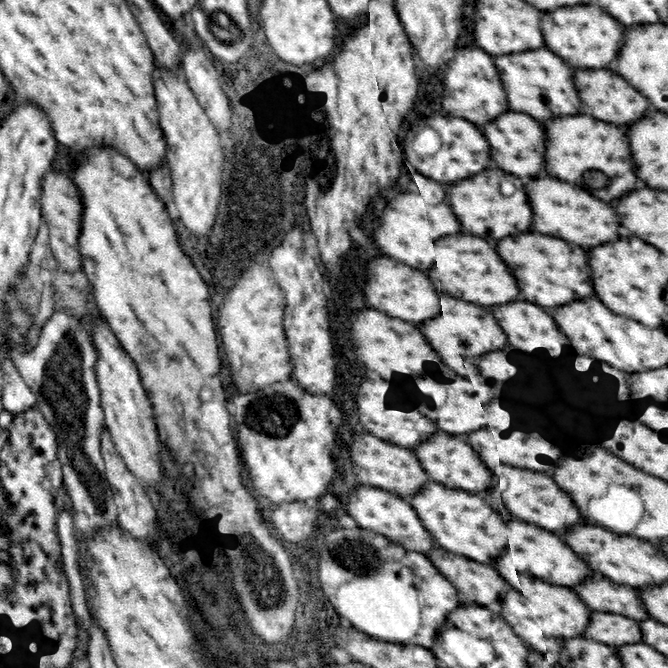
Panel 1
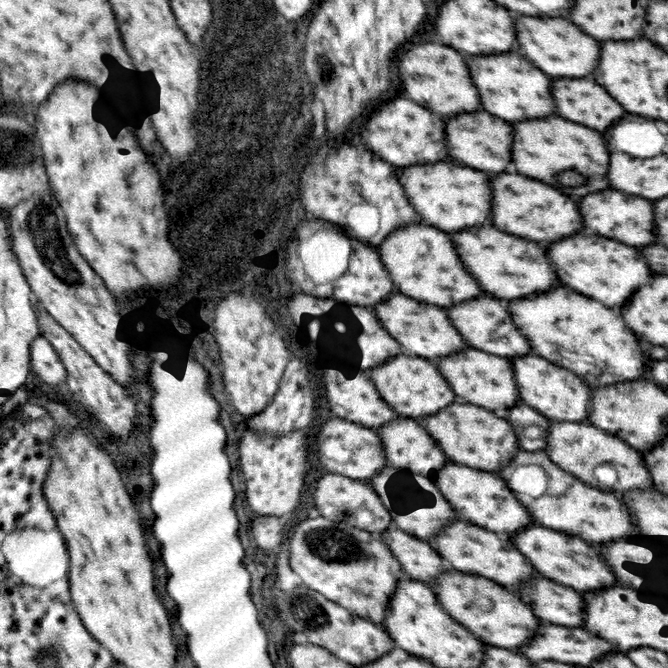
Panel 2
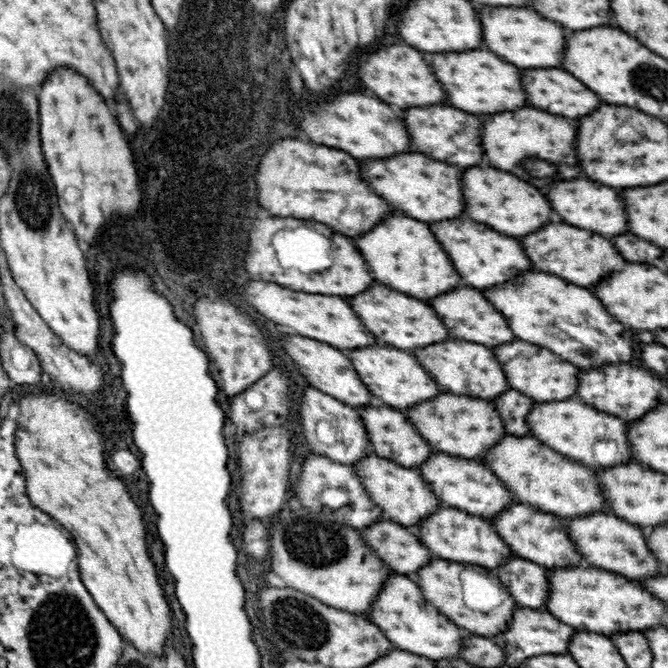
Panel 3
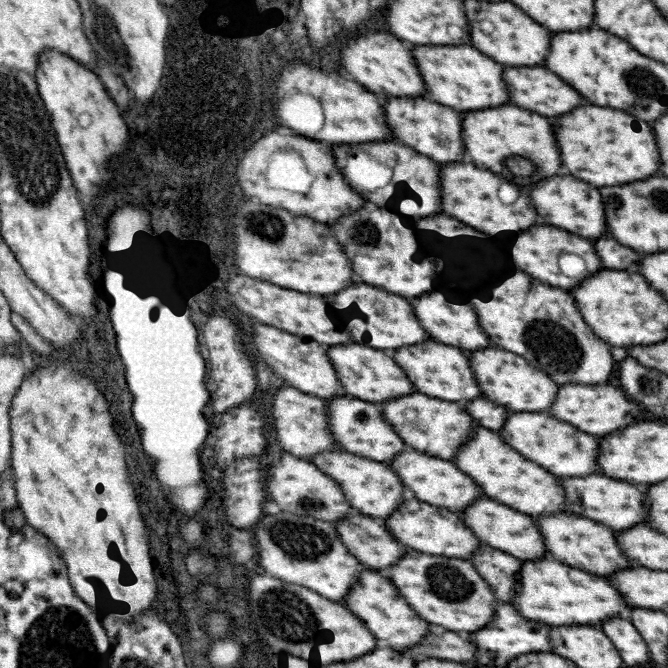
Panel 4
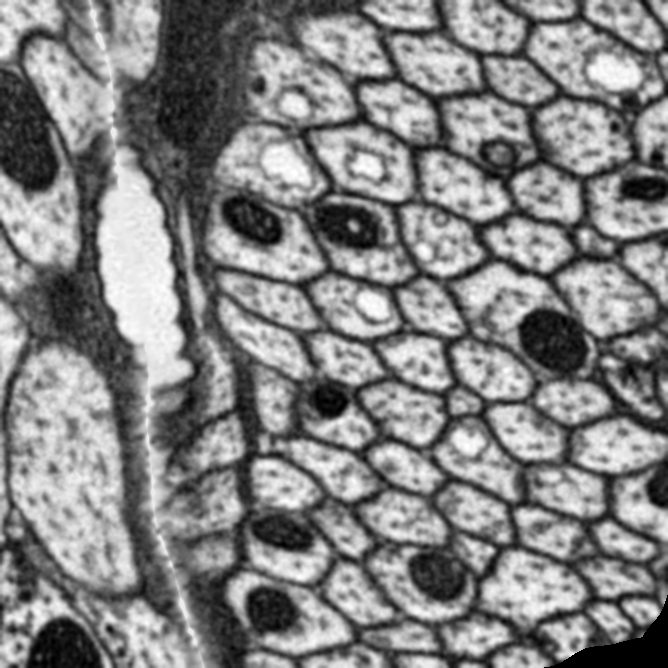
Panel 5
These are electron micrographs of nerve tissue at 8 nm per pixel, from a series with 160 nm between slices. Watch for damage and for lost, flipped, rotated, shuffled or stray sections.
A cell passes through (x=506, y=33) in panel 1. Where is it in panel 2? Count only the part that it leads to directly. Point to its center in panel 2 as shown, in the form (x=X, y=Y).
(x=472, y=23)

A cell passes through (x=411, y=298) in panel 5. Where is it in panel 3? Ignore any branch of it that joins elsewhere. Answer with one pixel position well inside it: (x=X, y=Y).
(x=467, y=316)

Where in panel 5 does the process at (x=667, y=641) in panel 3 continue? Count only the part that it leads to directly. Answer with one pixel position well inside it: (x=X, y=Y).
(x=645, y=612)

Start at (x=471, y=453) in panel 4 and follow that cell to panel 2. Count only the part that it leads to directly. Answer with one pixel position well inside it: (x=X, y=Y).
(x=570, y=507)

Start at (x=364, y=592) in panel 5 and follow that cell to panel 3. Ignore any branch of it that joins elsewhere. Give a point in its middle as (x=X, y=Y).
(x=403, y=616)

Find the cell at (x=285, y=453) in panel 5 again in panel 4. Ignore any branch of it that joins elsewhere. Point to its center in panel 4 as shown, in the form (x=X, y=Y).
(x=372, y=489)

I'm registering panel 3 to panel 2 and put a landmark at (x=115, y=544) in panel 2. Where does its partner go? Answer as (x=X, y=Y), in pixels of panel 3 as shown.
(x=119, y=542)

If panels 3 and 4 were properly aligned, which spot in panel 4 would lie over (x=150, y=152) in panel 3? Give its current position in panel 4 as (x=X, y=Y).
(x=158, y=149)

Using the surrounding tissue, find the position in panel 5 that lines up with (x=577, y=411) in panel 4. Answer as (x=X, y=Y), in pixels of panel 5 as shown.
(x=576, y=405)

